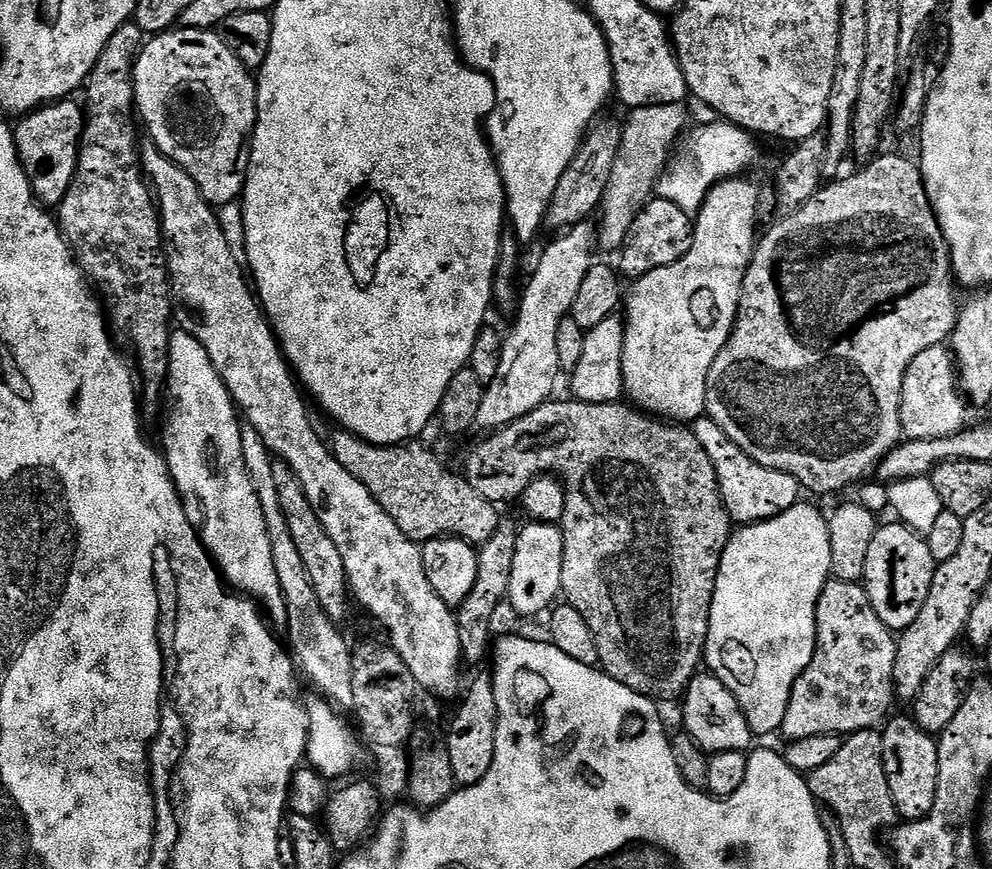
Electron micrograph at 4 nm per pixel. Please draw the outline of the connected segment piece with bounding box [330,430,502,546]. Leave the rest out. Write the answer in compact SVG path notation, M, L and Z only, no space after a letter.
M336 430L332 440L330 436L330 447L334 458L338 458L338 462L342 462L342 466L350 470L350 474L354 474L354 478L358 478L358 482L362 482L362 486L370 490L370 494L374 494L378 506L382 506L382 510L386 510L386 514L394 518L398 530L402 530L406 538L417 542L427 542L437 538L455 538L464 540L470 545L479 546L485 544L502 523L502 517L496 513L499 512L497 505L482 498L482 494L478 494L478 490L474 490L474 486L470 486L470 482L459 471L451 472L432 453L435 451L429 445L419 442L371 444L358 438L352 432Z

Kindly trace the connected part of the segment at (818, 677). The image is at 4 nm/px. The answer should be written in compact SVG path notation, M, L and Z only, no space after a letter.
M832 578L824 585L816 607L816 649L810 666L794 682L790 706L780 732L785 741L805 740L815 736L847 738L867 728L879 729L889 719L894 705L894 658L897 637L878 618L863 583L851 584Z

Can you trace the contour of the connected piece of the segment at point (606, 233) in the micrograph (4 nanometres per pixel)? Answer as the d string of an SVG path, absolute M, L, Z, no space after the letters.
M683 103L648 105L627 113L628 121L623 121L620 133L616 165L610 173L604 201L598 209L598 244L603 251L605 248L612 254L619 253L620 247L626 242L626 234L630 234L630 226L634 226L634 218L638 218L649 200L653 199L656 184L668 167L678 141L689 127L686 108Z

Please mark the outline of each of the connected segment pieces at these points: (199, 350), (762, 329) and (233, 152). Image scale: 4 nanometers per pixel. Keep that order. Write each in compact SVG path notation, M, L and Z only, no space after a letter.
M176 330L170 338L166 396L167 392L168 425L164 428L162 448L166 453L172 481L176 483L181 497L188 498L193 492L204 511L204 528L202 524L199 529L204 548L212 557L212 563L220 569L221 576L237 593L255 600L273 625L287 625L286 602L282 598L282 586L278 586L278 570L274 568L274 550L270 548L266 518L262 518L262 502L258 502L258 494L254 494L254 482L250 482L246 462L242 462L242 422L238 417L238 409L232 402L228 387L224 385L224 379L210 362L206 346L202 346L202 342L198 342L191 332Z
M880 154L870 163L867 163L861 172L856 172L853 176L845 175L843 178L833 179L831 182L825 183L819 192L815 192L810 198L810 202L806 202L797 212L787 213L768 233L759 237L756 250L752 254L752 261L744 275L742 282L742 294L740 295L740 305L738 306L738 314L736 321L732 327L730 338L726 342L726 346L722 346L722 350L718 354L718 358L714 358L714 362L710 366L710 374L706 378L706 406L705 413L713 420L718 422L718 426L722 426L722 430L726 434L726 438L730 438L730 442L734 442L734 446L738 446L750 458L754 458L754 462L758 462L767 468L774 470L782 470L786 474L790 474L799 482L801 489L817 492L820 496L828 496L831 492L840 492L843 488L851 489L853 486L859 485L861 481L869 475L868 472L877 467L886 454L890 454L890 450L894 450L897 444L901 443L902 433L900 431L900 403L902 402L902 382L906 378L906 370L910 366L910 362L914 362L914 358L918 358L918 354L922 354L922 350L930 350L931 348L941 347L951 337L952 331L956 328L956 318L958 315L958 303L956 304L957 285L954 283L952 275L952 253L948 250L948 243L940 229L940 223L936 217L936 212L932 208L930 198L926 194L926 186L924 179L920 173L920 165L915 159L907 160L904 156L884 156Z
M177 27L175 30L153 35L145 43L140 50L140 57L132 69L132 77L136 87L135 111L138 113L139 119L140 116L144 119L144 124L148 127L147 139L155 144L162 154L166 154L166 158L170 158L175 164L182 166L182 170L186 170L186 174L190 174L190 178L194 178L198 190L202 190L202 198L206 198L208 204L221 206L220 204L232 204L235 200L237 203L244 191L244 182L248 179L248 156L252 152L252 136L256 132L257 81L254 79L253 73L245 68L242 62L238 62L238 58L230 50L230 46L226 46L226 42L222 42L222 38L215 31Z

